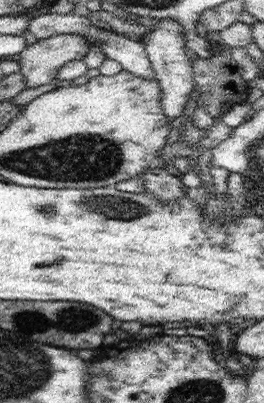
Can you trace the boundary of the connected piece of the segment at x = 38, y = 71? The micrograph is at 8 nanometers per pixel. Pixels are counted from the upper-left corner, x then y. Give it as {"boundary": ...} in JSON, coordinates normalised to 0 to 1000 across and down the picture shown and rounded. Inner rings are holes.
{"boundary":[[[235,82],[182,97],[144,99],[129,112],[98,114],[76,136],[72,181],[95,191],[98,218],[152,216],[220,194],[235,166],[288,146],[314,149],[341,127],[345,107],[288,82]]]}

